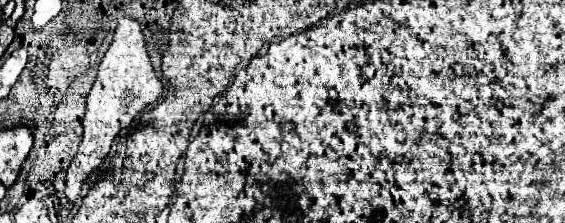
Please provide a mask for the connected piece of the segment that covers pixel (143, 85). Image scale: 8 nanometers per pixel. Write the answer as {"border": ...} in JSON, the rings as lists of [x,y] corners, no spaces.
{"border":[[[121,17],[117,21],[115,39],[99,65],[99,75],[91,87],[89,97],[87,97],[87,113],[83,117],[83,141],[67,169],[65,195],[67,195],[69,203],[77,201],[77,197],[81,193],[81,185],[87,181],[87,177],[91,173],[99,171],[99,165],[107,157],[117,133],[121,129],[129,127],[129,123],[135,119],[135,115],[139,111],[143,111],[149,103],[157,101],[161,97],[161,93],[163,93],[163,87],[151,67],[139,23],[129,17]]]}

